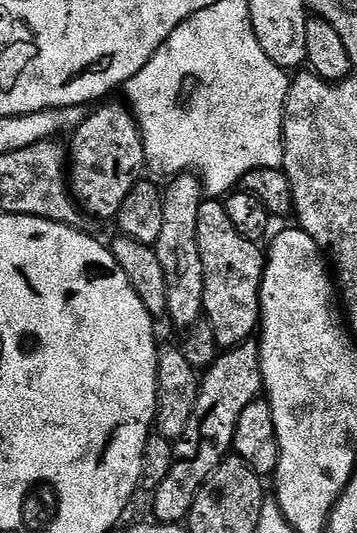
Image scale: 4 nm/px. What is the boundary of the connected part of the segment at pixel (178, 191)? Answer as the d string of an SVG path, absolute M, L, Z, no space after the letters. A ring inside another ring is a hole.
M181 172L179 176L167 181L168 189L163 189L164 205L162 206L162 234L158 234L158 242L154 245L158 254L158 262L162 262L162 274L166 274L166 302L168 303L167 319L179 330L193 328L201 323L204 316L204 271L202 270L202 254L198 254L198 210L206 199L204 183L200 177Z

